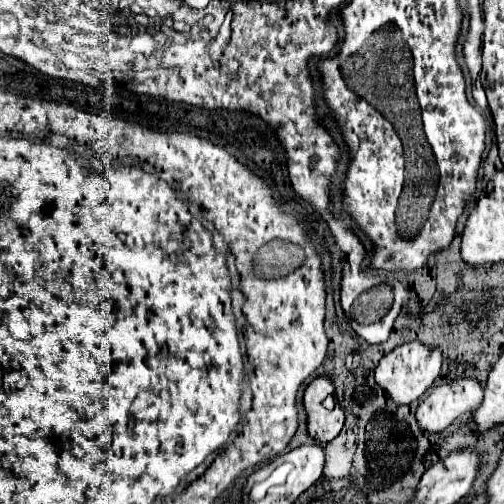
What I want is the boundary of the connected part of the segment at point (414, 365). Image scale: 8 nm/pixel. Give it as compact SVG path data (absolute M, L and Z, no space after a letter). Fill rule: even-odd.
M415 340L415 342L401 344L389 354L385 354L379 360L379 366L375 368L375 380L379 386L383 386L389 392L389 396L397 404L409 404L409 402L419 400L423 392L431 388L431 384L441 372L441 364L443 364L443 352L439 346L427 346Z

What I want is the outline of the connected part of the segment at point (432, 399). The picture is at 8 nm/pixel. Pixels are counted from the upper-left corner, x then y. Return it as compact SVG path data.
M475 376L437 386L417 408L417 422L425 432L441 432L455 418L473 412L483 402L483 388Z

